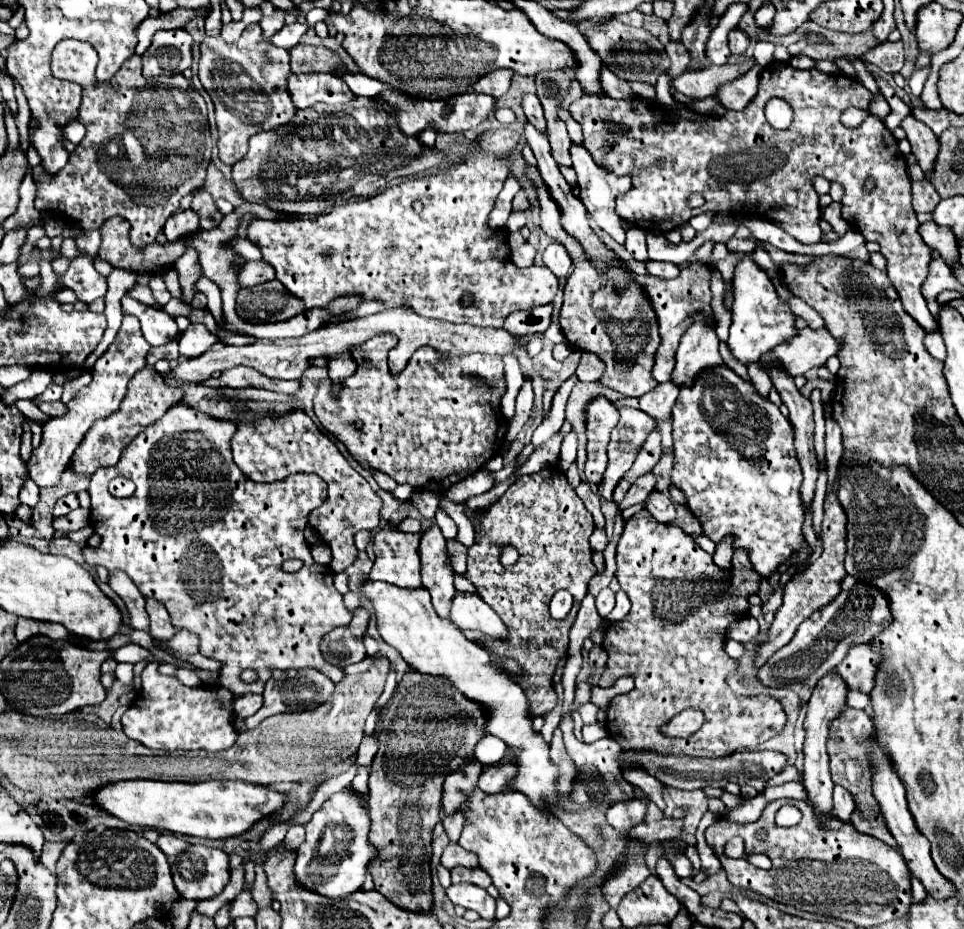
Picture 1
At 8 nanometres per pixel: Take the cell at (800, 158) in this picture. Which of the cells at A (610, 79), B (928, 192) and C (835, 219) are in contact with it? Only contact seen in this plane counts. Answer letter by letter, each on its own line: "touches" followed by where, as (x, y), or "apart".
A: touches (617, 99)
B: touches (911, 198)
C: touches (841, 214)

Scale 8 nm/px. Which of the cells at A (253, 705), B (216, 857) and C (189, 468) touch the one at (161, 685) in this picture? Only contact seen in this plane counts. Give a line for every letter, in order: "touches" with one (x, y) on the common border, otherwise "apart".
A: touches (232, 706)
B: apart
C: touches (225, 688)

